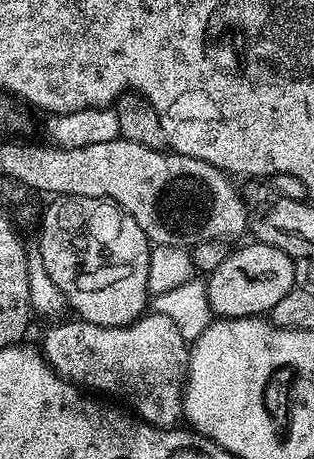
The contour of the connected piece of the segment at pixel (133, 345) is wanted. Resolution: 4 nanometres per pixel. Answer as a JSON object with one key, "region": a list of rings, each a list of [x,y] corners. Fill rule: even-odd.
{"region":[[[154,311],[143,314],[124,326],[96,326],[81,318],[73,319],[63,319],[58,322],[63,324],[48,329],[46,337],[40,343],[42,356],[58,375],[91,393],[101,394],[103,397],[115,396],[116,399],[123,400],[118,402],[125,405],[138,419],[145,420],[147,424],[155,424],[157,428],[173,428],[183,419],[182,390],[186,375],[188,341],[181,336],[176,322]]]}

